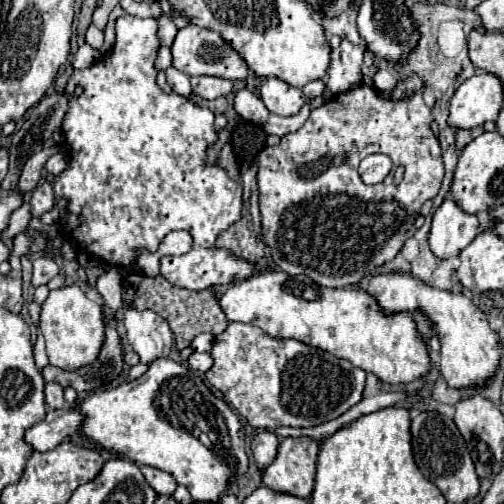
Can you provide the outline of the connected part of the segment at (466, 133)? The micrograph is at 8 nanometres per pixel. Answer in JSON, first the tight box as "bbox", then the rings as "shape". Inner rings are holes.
{"bbox":[456,127,482,149],"shape":[[[476,127],[476,129],[458,129],[458,131],[456,131],[456,147],[458,147],[458,149],[464,149],[464,147],[474,139],[470,131],[472,131],[474,137],[476,137],[476,133],[482,131],[482,127]]]}

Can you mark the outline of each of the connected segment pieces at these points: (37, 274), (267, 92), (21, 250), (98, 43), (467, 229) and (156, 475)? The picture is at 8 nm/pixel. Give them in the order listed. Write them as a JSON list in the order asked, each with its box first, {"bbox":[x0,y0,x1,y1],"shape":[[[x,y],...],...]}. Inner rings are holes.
[{"bbox":[32,257,58,287],"shape":[[[38,257],[34,259],[34,275],[32,275],[32,285],[40,287],[46,285],[52,277],[58,275],[58,265],[50,257]]]},{"bbox":[260,77,306,117],"shape":[[[276,77],[266,79],[266,83],[260,89],[260,99],[264,101],[264,105],[268,107],[270,113],[280,115],[280,117],[298,115],[302,105],[306,103],[306,97],[300,89],[288,85],[282,79],[276,79]]]},{"bbox":[9,233,30,270],"shape":[[[24,233],[16,235],[13,240],[12,253],[9,259],[10,266],[13,270],[21,270],[20,258],[22,255],[28,253],[28,249],[30,249],[30,241],[28,241],[28,237],[26,237]]]},{"bbox":[85,24,104,49],"shape":[[[91,24],[86,32],[85,41],[90,45],[90,47],[100,49],[100,47],[102,47],[102,43],[104,43],[104,31]]]},{"bbox":[430,197,480,259],"shape":[[[448,197],[434,211],[430,229],[430,249],[438,259],[456,257],[474,237],[480,233],[480,223],[476,215],[464,213],[458,203]]]},{"bbox":[140,465,178,495],"shape":[[[142,465],[140,469],[142,469],[142,475],[146,477],[148,485],[150,485],[156,493],[160,493],[160,495],[172,495],[174,489],[178,487],[176,479],[174,479],[170,473],[162,471],[162,469],[148,467],[148,465]]]}]

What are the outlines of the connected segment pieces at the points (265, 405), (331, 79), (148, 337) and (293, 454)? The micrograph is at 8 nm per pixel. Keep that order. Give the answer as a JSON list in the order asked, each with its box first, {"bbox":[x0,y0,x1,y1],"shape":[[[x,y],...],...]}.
[{"bbox":[206,323,366,431],"shape":[[[230,323],[224,333],[216,335],[210,355],[214,365],[206,373],[208,383],[216,387],[226,397],[226,403],[256,429],[272,431],[278,425],[314,427],[332,421],[362,399],[366,383],[366,373],[354,367],[350,361],[338,359],[318,347],[300,343],[298,339],[270,337],[266,331],[260,331],[260,327],[252,327],[250,323]]]},{"bbox":[328,37,374,93],"shape":[[[346,37],[342,39],[340,47],[332,51],[332,63],[328,69],[328,89],[336,93],[350,91],[356,85],[368,85],[374,87],[370,77],[364,77],[362,73],[362,59],[364,59],[364,47],[350,43]]]},{"bbox":[124,309,174,365],"shape":[[[126,309],[124,327],[126,327],[128,343],[140,355],[140,363],[150,365],[152,359],[168,357],[174,335],[166,319],[162,319],[154,311]]]},{"bbox":[262,437,320,499],"shape":[[[286,437],[276,461],[264,471],[262,483],[274,491],[286,491],[308,499],[314,489],[314,467],[320,445],[310,437]]]}]

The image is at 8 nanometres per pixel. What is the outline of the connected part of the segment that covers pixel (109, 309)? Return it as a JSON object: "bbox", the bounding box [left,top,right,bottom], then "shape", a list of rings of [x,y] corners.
{"bbox":[96,269,126,315],"shape":[[[114,269],[108,271],[106,275],[102,275],[96,283],[98,293],[104,297],[104,313],[106,315],[116,315],[118,309],[124,307],[122,301],[122,281],[126,279],[126,271],[124,269]]]}

